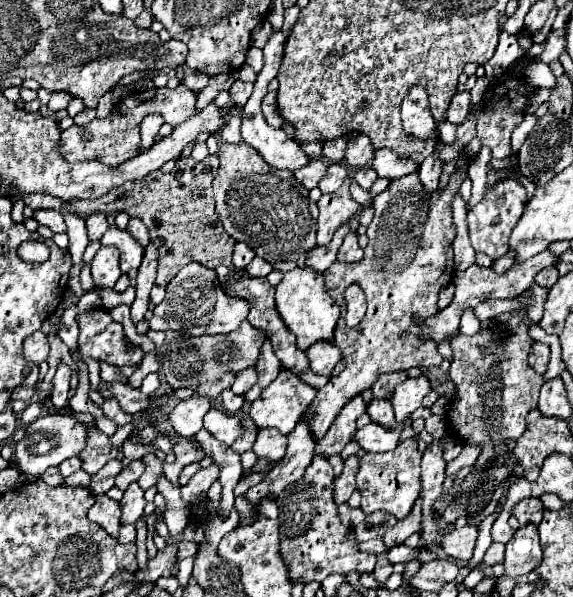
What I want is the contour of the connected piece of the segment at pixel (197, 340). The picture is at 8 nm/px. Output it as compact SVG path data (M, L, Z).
M244 321L236 331L228 335L204 335L204 337L192 337L184 335L180 331L168 331L166 343L158 349L158 359L162 373L166 377L166 383L172 391L180 387L188 387L204 397L218 397L226 387L230 387L236 379L236 375L248 367L254 367L258 363L260 349L266 341L264 331L252 327L248 321Z

